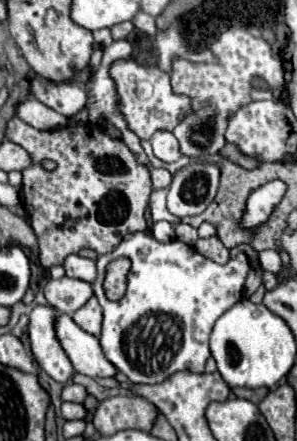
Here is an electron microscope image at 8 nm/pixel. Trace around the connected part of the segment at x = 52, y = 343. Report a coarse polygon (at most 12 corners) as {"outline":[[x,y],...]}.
{"outline":[[37,305],[29,343],[43,373],[67,383],[75,371],[55,335],[57,311]]}

